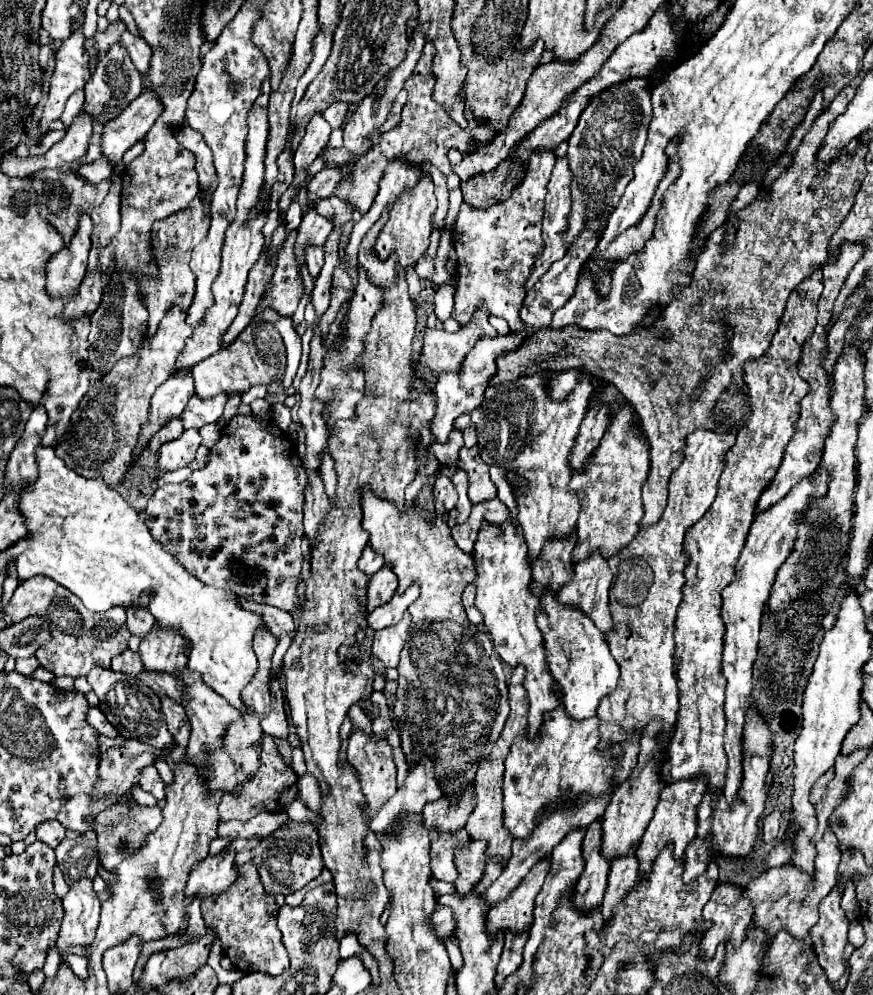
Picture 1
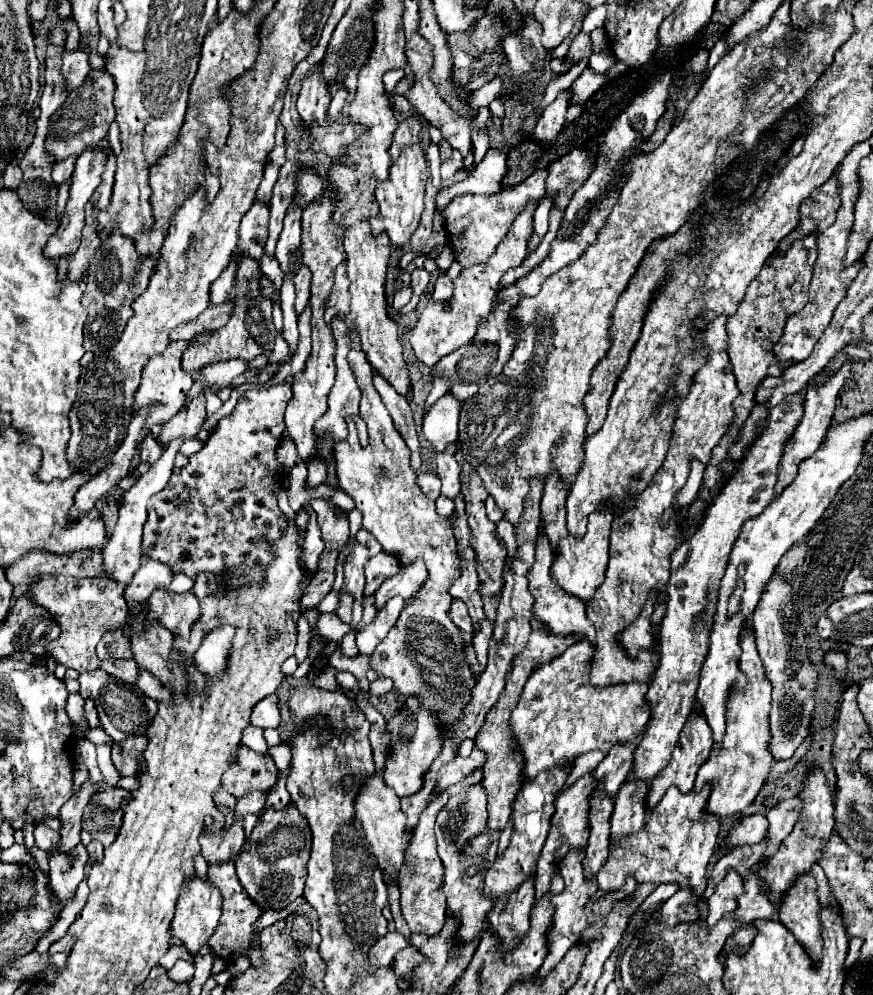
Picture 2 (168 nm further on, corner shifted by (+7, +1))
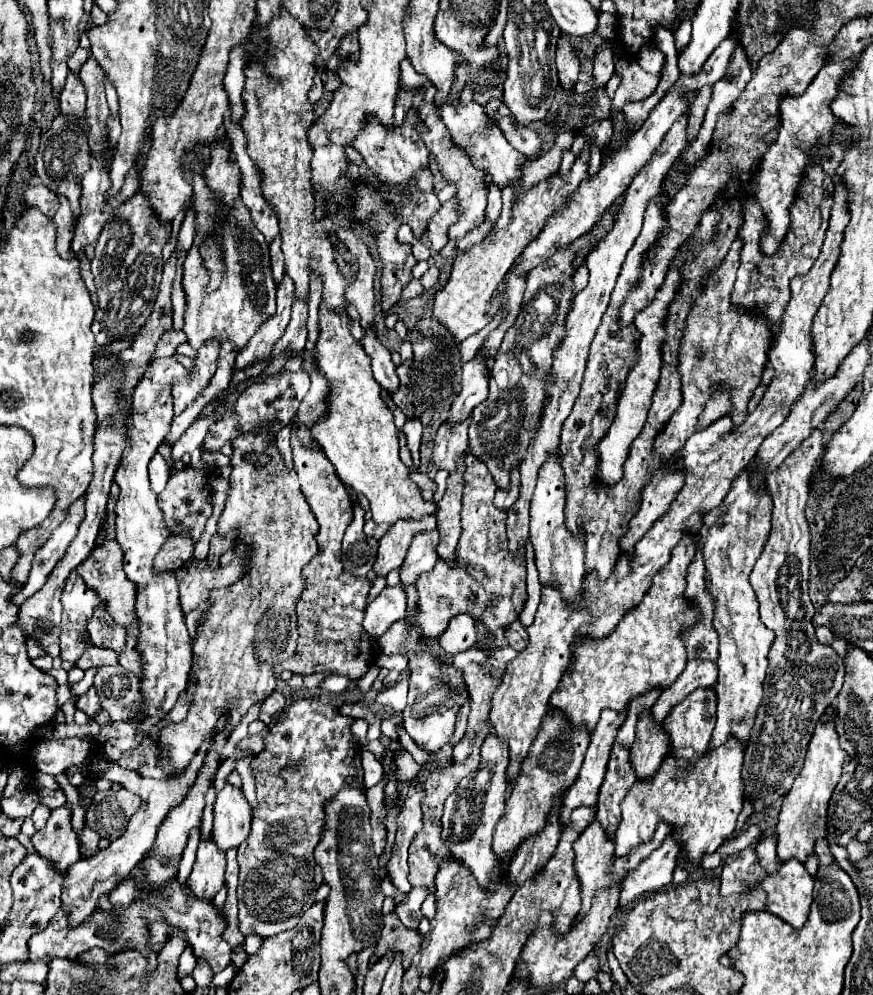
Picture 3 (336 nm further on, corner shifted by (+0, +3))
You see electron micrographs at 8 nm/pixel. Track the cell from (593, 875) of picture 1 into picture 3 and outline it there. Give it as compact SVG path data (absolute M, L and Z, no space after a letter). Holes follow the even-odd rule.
M615 743L611 749L611 759L607 763L607 775L599 791L597 801L597 819L603 827L613 835L619 827L621 817L621 801L629 793L631 785L635 783L635 769L631 765L629 747Z

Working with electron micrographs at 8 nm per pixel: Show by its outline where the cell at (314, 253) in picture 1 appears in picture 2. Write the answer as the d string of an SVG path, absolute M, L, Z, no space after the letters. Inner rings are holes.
M302 267L298 269L296 273L296 311L302 313L302 309L306 307L308 299L310 299L310 281L312 281L312 273L308 271L308 267Z

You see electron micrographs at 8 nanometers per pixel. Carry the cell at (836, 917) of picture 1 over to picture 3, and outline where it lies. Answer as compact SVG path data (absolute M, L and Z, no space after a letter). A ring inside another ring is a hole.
M785 861L775 873L759 881L767 893L767 911L801 929L807 921L813 901L813 877L805 871L801 861Z

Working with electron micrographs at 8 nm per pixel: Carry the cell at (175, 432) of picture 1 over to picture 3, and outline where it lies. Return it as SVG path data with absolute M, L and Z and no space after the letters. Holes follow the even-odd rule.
M155 453L155 457L151 459L151 465L149 465L149 481L151 481L151 489L155 489L155 493L161 493L165 489L169 473L171 473L171 469L167 467L161 453Z

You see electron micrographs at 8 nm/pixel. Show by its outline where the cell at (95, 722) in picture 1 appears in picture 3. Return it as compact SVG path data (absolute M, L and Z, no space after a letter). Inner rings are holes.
M91 687L87 693L79 695L75 707L81 709L81 711L85 711L89 717L93 717L99 711L99 707L101 707L101 701L99 701L99 695L97 695L95 687Z

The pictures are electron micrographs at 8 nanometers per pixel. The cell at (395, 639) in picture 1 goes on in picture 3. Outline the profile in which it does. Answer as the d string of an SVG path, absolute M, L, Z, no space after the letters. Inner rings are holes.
M385 587L375 601L371 601L365 609L363 627L371 637L381 637L395 621L399 621L405 615L405 603L407 597L403 589L397 587Z

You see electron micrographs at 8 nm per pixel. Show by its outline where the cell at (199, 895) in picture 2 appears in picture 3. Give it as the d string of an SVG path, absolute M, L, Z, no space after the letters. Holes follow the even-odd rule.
M213 837L199 841L197 861L187 879L191 893L201 899L213 899L215 893L225 885L225 865L225 853L217 847Z

